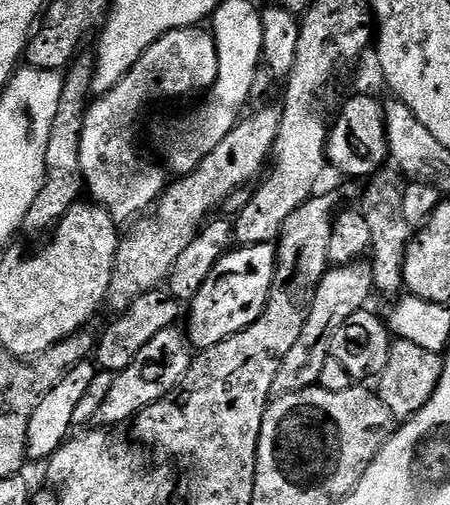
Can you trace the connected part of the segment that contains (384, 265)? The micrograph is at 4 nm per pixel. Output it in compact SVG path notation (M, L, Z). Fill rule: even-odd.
M375 175L366 182L367 190L363 193L361 212L365 223L369 226L371 248L369 250L369 264L373 271L373 283L378 292L395 293L404 292L403 264L407 248L413 236L413 230L405 219L405 203L403 202L403 189L395 186L391 177Z

